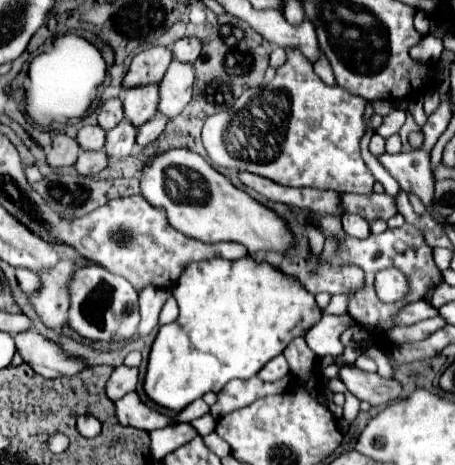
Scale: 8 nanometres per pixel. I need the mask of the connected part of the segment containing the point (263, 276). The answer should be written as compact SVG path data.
M252 256L238 260L210 258L188 262L174 286L174 298L178 300L180 316L174 322L160 326L144 378L146 394L156 404L174 412L180 412L192 400L202 398L204 392L218 392L232 378L256 376L264 364L282 354L294 338L306 336L306 332L324 316L314 294L310 294L298 278L280 272L268 262L258 262Z

